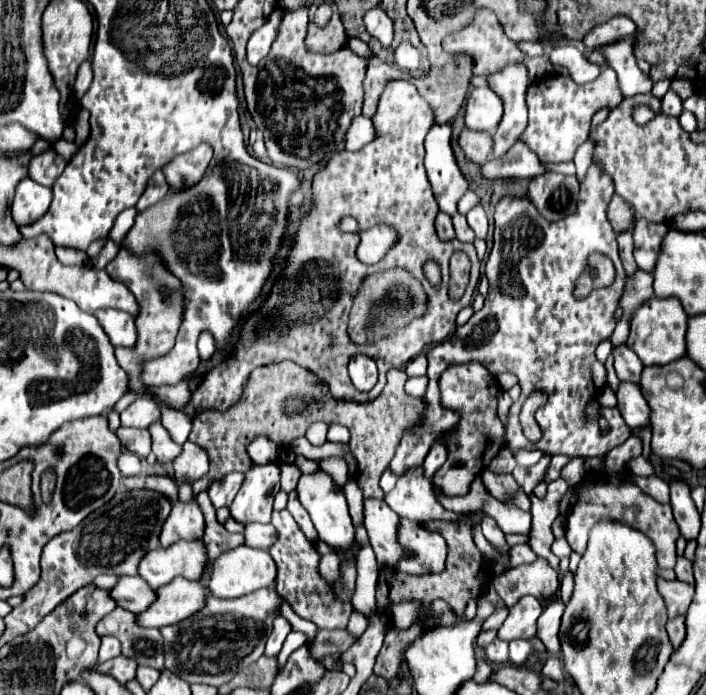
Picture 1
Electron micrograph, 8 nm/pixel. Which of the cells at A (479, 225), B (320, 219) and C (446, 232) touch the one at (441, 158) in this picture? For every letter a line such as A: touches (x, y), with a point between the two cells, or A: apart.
A: touches (469, 225)
B: touches (426, 171)
C: touches (451, 221)

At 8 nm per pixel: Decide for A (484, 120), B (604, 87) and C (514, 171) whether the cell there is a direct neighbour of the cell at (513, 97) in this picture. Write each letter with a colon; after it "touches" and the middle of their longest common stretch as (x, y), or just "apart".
A: touches (502, 104)
B: touches (527, 112)
C: touches (506, 153)

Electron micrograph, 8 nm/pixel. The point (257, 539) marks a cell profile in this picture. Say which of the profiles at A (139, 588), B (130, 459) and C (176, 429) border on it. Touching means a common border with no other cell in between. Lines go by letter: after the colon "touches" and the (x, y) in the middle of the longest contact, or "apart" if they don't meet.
A: apart
B: apart
C: apart

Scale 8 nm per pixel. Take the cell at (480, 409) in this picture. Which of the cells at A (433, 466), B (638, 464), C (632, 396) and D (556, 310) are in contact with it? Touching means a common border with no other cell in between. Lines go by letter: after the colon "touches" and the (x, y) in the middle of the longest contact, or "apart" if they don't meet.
A: touches (443, 464)
B: apart
C: apart
D: touches (440, 389)

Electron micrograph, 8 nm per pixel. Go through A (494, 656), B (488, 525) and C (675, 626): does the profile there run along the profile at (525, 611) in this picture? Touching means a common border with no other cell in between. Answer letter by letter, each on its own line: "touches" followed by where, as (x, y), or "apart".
A: touches (502, 639)
B: apart
C: apart

